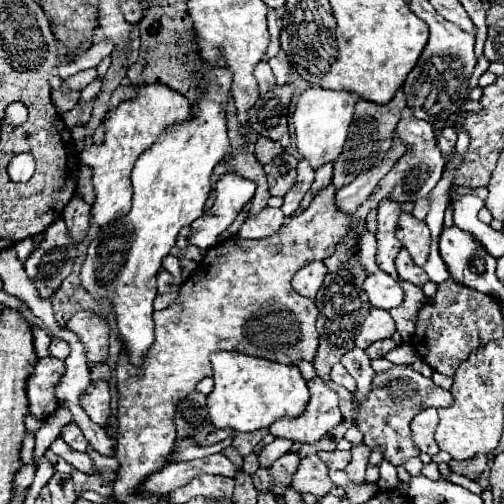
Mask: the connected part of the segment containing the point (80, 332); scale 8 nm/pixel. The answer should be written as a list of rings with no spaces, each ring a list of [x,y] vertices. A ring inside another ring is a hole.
[[[76,313],[66,327],[78,335],[86,349],[88,367],[106,363],[108,359],[108,327],[106,321],[94,313]]]

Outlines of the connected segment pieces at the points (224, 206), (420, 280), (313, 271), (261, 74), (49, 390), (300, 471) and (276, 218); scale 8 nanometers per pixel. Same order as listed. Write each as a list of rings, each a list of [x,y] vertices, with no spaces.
[[[222,175],[216,181],[216,195],[214,203],[202,217],[192,221],[192,231],[188,241],[200,249],[208,249],[216,245],[220,233],[224,233],[232,221],[236,219],[238,211],[244,203],[248,203],[254,195],[256,185],[238,175]]]
[[[404,247],[398,251],[396,271],[398,271],[398,275],[400,275],[404,281],[410,281],[410,283],[414,283],[414,285],[418,285],[418,287],[428,281],[428,275],[424,273],[424,269],[418,267],[418,265],[412,261],[410,253],[406,253]]]
[[[310,261],[308,265],[304,265],[292,279],[292,285],[298,293],[306,295],[306,297],[316,297],[316,291],[320,289],[322,281],[326,275],[326,267],[322,261]]]
[[[266,61],[258,63],[258,67],[254,69],[254,77],[258,79],[258,85],[260,85],[260,93],[262,93],[262,95],[266,95],[266,93],[270,93],[270,91],[276,89],[274,73],[272,73],[272,69],[268,67]]]
[[[42,357],[36,359],[32,375],[26,379],[26,393],[30,401],[30,413],[38,419],[46,419],[58,407],[54,397],[54,385],[64,373],[64,361]]]
[[[308,455],[300,459],[300,465],[292,475],[292,487],[296,491],[324,497],[328,495],[332,485],[334,483],[328,477],[328,465],[318,455]]]
[[[266,207],[262,213],[256,217],[250,217],[242,223],[242,229],[238,237],[242,239],[264,239],[276,233],[284,225],[284,213],[280,209],[270,209]]]

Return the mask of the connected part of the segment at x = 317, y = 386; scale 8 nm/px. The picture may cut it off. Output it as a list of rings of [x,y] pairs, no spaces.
[[[318,375],[308,381],[308,387],[312,395],[304,413],[298,417],[284,417],[282,421],[270,425],[270,433],[274,437],[314,443],[342,421],[338,409],[338,393]]]

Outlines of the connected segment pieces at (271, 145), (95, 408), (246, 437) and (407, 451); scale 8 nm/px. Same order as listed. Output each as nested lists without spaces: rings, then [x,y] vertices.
[[[258,137],[258,141],[256,141],[256,145],[254,145],[254,153],[256,153],[256,159],[262,163],[262,165],[266,165],[266,163],[270,163],[276,155],[280,155],[284,149],[278,145],[278,143],[274,143],[274,141],[270,141],[270,139],[266,139],[266,137]]]
[[[98,381],[90,383],[84,399],[82,399],[84,411],[90,415],[90,419],[98,425],[106,425],[112,419],[112,407],[110,407],[110,393],[108,393],[108,383]]]
[[[262,429],[262,431],[258,431],[258,433],[234,433],[234,443],[232,443],[232,445],[240,451],[242,457],[246,457],[248,453],[254,451],[256,443],[258,443],[266,433],[268,433],[268,429]]]
[[[394,365],[390,371],[378,373],[374,377],[370,397],[362,401],[356,421],[364,433],[364,443],[370,445],[372,449],[378,445],[384,447],[384,459],[388,459],[394,465],[400,465],[420,455],[412,439],[410,421],[428,407],[450,407],[452,403],[454,403],[452,393],[434,385],[430,377],[424,377],[422,373],[414,371],[410,365]]]

